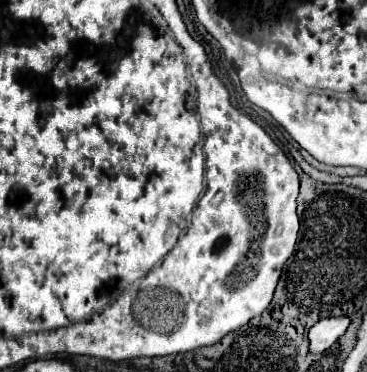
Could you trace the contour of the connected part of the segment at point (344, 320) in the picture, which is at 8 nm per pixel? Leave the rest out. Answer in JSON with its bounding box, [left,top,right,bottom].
[309,315,351,353]

